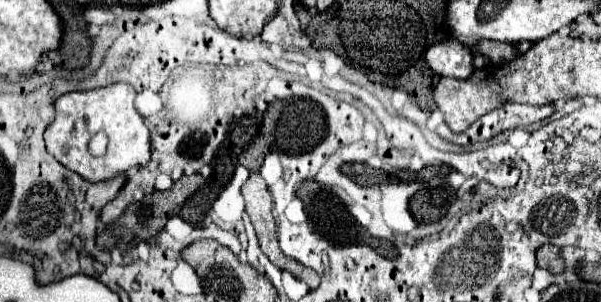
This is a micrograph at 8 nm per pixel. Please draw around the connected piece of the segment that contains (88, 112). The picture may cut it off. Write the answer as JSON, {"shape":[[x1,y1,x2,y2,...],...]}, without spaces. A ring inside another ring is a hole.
{"shape":[[118,82,118,84,110,84,106,88,92,88,86,92,68,92,62,94,56,102,54,102,54,120,52,124,46,128,44,132,44,140,46,140,46,148,48,152,68,170,80,174,82,178,90,180,90,182,100,182,100,180,108,180,116,174,126,172,130,166,144,166,150,160,150,132,148,126,144,124,144,118,136,112,134,108,134,88,126,82],[104,130,108,134,108,152,100,158,90,156,88,152,88,140,98,132]]}

